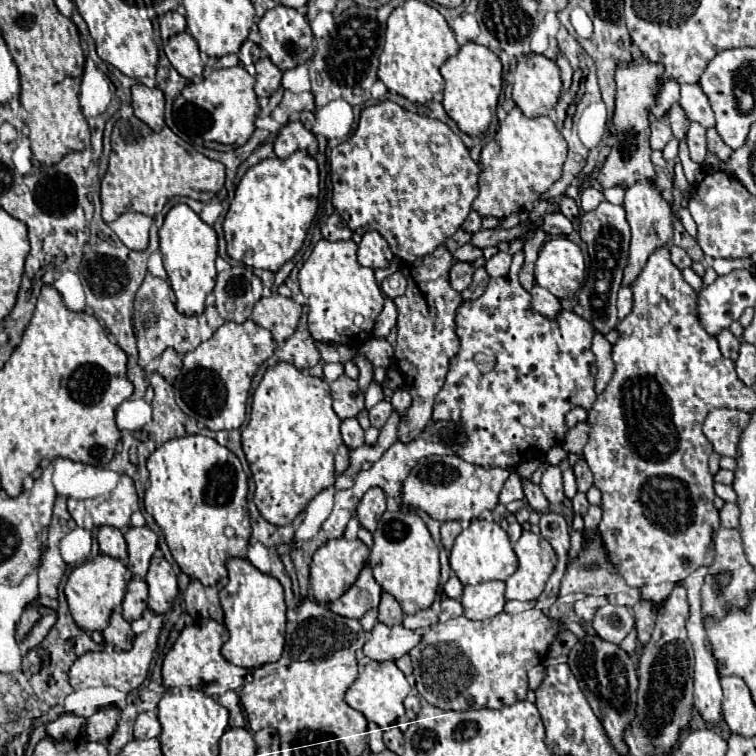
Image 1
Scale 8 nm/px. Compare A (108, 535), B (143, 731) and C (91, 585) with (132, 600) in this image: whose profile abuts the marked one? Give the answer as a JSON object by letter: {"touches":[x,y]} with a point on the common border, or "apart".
{"A":"apart","B":"apart","C":{"touches":[123,596]}}

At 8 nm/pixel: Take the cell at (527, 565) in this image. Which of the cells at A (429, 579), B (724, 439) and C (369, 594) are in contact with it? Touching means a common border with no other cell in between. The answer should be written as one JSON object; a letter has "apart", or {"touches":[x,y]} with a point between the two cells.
{"A":"apart","B":"apart","C":"apart"}

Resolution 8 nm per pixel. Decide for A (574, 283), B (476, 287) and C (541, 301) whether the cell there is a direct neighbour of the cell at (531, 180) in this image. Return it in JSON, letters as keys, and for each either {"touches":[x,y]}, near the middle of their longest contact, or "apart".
{"A":"apart","B":"apart","C":"apart"}

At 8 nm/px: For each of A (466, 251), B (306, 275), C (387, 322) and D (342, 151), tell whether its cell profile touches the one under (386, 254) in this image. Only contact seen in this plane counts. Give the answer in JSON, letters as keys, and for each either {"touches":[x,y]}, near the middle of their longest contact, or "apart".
{"A":"apart","B":{"touches":[359,262]},"C":"apart","D":{"touches":[383,237]}}

